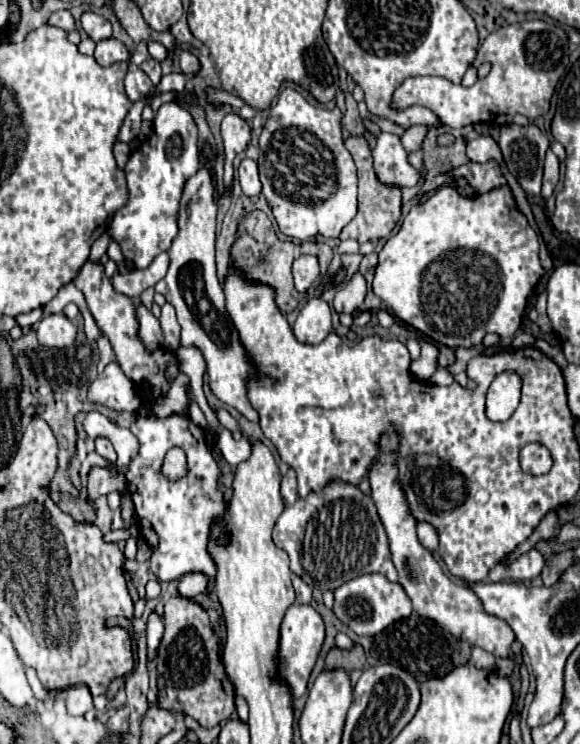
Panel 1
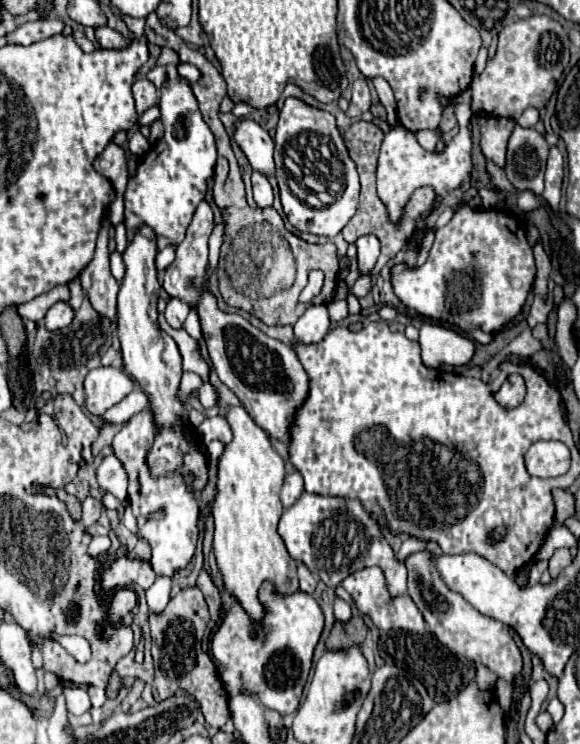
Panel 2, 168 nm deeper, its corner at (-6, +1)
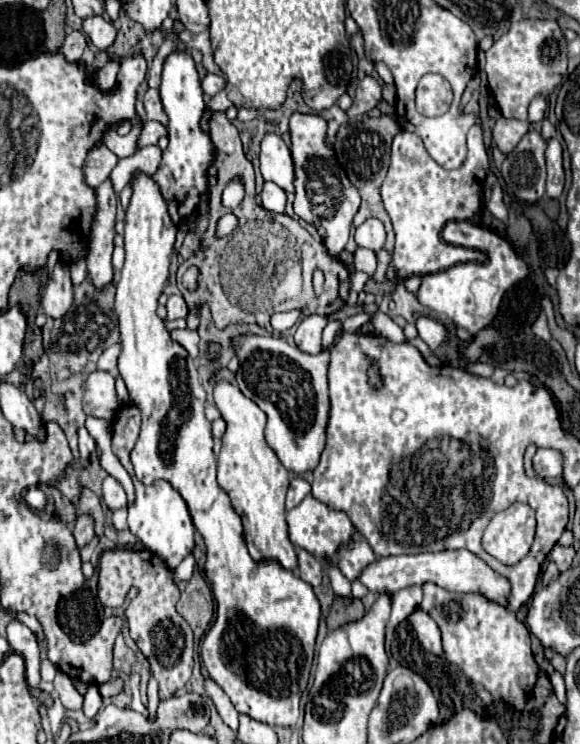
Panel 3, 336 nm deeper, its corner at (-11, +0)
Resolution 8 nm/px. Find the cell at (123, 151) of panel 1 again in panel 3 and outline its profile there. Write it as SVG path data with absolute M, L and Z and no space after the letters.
M103 143L95 145L95 149L87 153L87 161L83 165L83 175L87 185L101 185L109 177L117 161L119 161L117 155L111 153Z

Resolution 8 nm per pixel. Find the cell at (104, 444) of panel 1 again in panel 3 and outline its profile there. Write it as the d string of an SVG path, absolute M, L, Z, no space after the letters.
M107 477L107 479L103 481L103 503L105 503L111 511L117 511L117 509L127 507L127 495L125 495L123 487L121 487L113 477Z

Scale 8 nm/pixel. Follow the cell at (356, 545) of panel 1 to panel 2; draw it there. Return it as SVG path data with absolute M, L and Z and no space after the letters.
M304 492L294 506L284 510L278 534L290 556L306 564L306 568L310 568L310 572L330 588L336 588L346 576L366 566L380 566L388 580L390 594L406 594L406 566L396 558L392 546L382 536L380 524L370 516L360 500Z

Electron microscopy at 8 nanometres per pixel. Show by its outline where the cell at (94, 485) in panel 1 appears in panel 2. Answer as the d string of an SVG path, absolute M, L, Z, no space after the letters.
M88 496L88 498L82 502L82 524L84 524L86 528L88 528L88 526L92 526L92 524L100 518L102 510L104 510L102 500Z

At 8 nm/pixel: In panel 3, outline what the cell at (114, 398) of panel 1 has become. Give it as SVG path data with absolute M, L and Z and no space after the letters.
M95 371L85 381L83 409L91 417L113 421L119 401L115 393L115 379L107 371Z

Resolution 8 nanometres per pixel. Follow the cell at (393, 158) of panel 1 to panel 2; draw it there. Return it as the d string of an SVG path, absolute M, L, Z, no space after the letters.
M470 88L462 93L462 101L456 106L455 115L459 125L459 132L452 138L452 142L446 146L442 154L436 152L426 152L414 138L414 134L406 128L396 128L390 130L384 136L380 158L378 158L378 196L386 204L388 214L392 222L398 222L402 216L402 210L410 198L410 194L420 188L420 186L434 186L436 196L444 196L452 188L460 186L464 180L468 180L470 170L472 170L472 140L470 140L470 130L467 129L472 117L470 108L472 91Z

